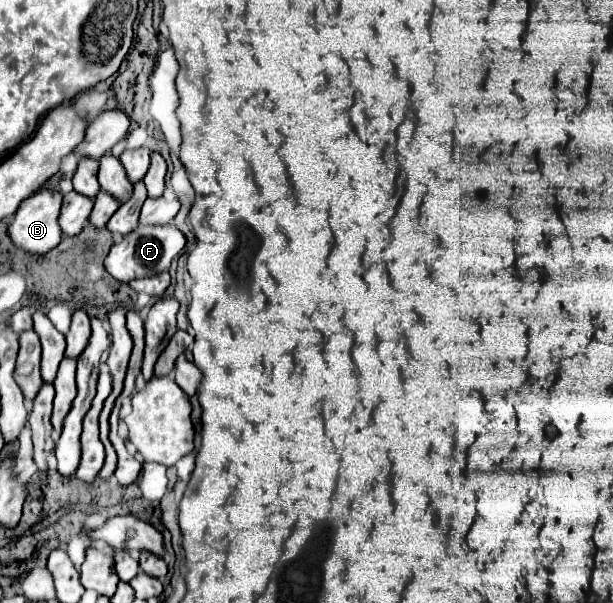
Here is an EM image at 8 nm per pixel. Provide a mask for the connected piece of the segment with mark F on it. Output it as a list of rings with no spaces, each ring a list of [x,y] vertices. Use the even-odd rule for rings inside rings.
[[[172,223],[170,225],[138,225],[138,229],[124,235],[120,243],[112,245],[104,265],[114,279],[118,279],[120,283],[130,283],[132,279],[150,277],[150,275],[166,271],[172,259],[184,249],[184,245],[186,245],[186,237]]]

